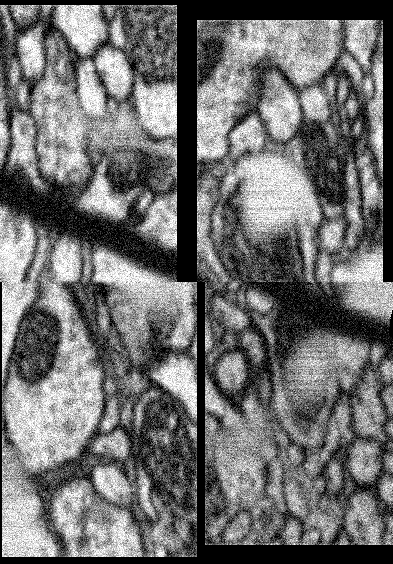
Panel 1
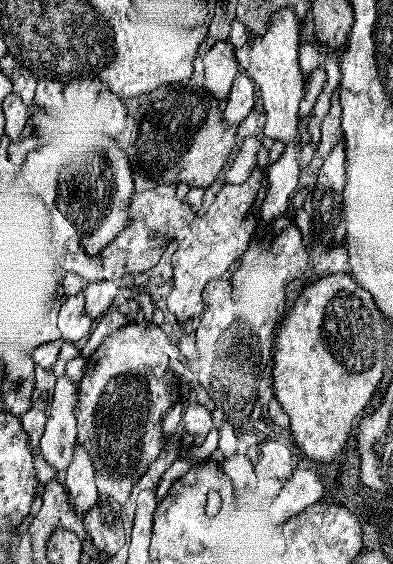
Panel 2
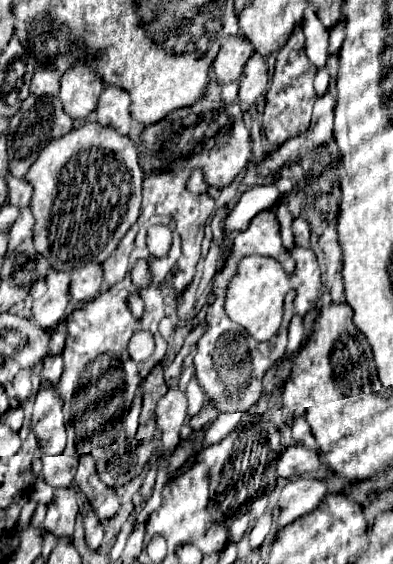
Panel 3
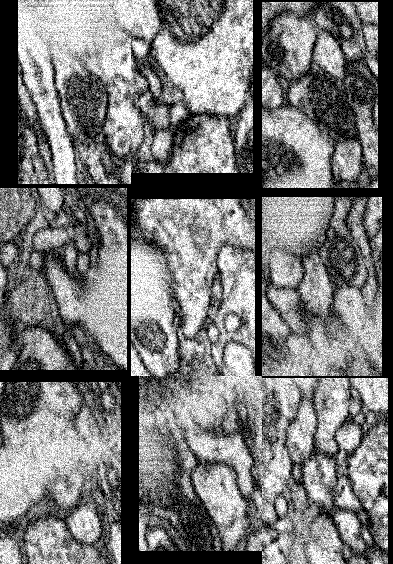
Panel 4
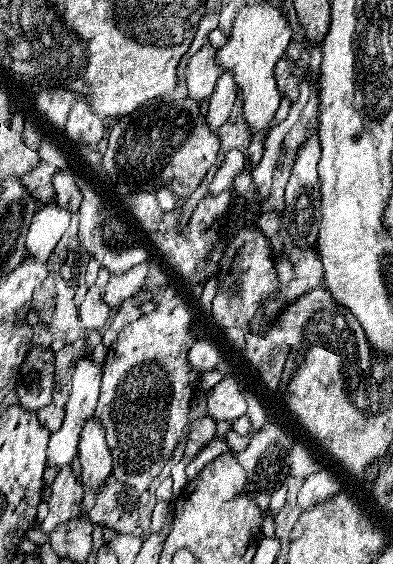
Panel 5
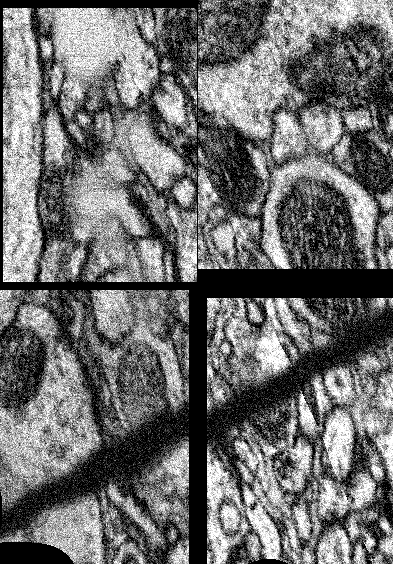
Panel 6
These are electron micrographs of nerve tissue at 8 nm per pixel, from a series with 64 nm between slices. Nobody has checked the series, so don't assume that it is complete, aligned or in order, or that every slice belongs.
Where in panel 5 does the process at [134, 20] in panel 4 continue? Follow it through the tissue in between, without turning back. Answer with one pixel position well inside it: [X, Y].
[202, 74]

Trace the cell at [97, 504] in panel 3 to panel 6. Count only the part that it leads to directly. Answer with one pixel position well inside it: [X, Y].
[292, 469]

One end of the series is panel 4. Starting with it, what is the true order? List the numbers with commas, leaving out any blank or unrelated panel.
4, 1, 3, 6, 5, 2

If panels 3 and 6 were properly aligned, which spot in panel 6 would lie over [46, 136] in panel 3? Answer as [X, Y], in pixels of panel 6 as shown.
[356, 165]

